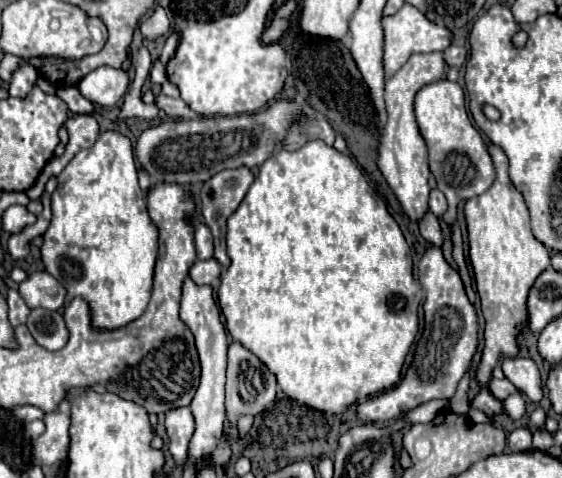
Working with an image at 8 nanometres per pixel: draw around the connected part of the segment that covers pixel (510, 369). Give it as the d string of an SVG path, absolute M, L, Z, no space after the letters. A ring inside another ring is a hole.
M505 358L503 360L505 378L517 386L519 392L527 394L531 402L541 402L543 384L539 376L539 368L531 358Z

